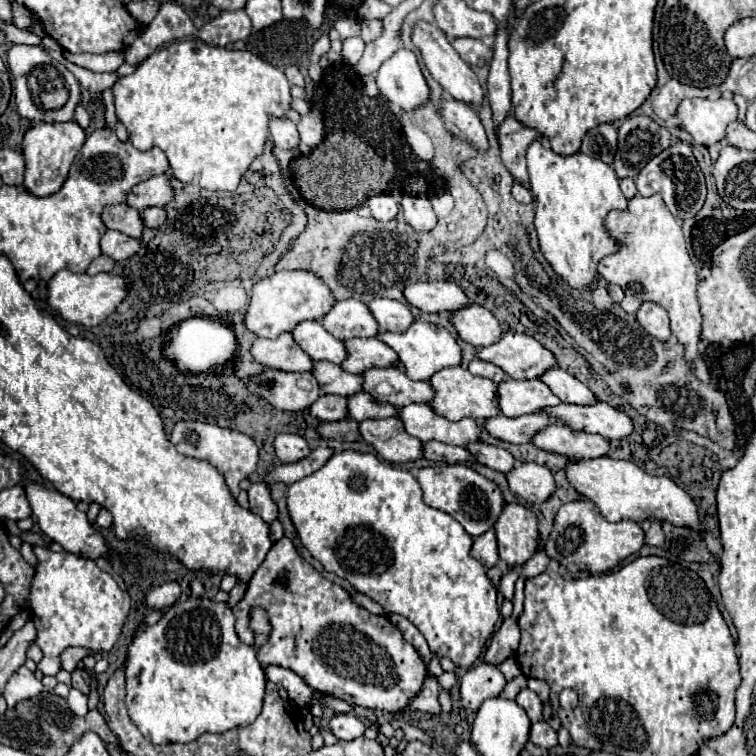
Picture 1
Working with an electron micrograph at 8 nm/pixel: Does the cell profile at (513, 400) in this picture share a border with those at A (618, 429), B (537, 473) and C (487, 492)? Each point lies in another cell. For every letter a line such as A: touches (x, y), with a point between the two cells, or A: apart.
A: touches (552, 406)
B: apart
C: apart

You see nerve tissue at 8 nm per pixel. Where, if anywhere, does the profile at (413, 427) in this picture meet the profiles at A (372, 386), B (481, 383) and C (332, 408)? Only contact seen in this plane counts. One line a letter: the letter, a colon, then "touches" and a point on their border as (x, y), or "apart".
A: touches (414, 403)
B: touches (452, 419)
C: apart

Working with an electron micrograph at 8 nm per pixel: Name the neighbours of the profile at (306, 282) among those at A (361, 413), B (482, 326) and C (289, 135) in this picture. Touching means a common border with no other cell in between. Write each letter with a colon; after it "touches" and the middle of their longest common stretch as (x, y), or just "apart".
A: apart
B: apart
C: apart

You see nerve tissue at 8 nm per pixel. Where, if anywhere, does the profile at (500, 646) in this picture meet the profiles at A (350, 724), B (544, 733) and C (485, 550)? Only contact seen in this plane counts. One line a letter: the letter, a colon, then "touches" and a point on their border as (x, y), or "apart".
A: apart
B: apart
C: apart

